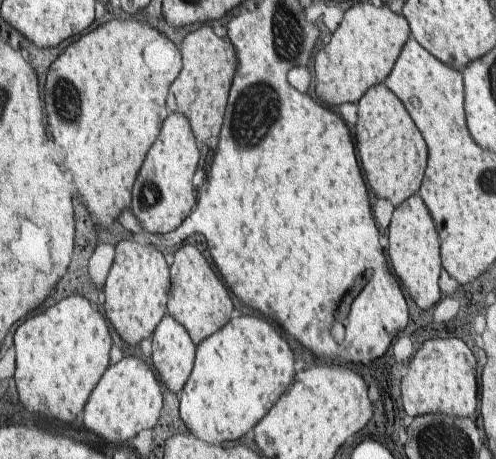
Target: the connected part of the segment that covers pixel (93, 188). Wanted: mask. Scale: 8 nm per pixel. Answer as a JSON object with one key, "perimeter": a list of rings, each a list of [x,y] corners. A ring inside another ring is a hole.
{"perimeter":[[[127,16],[81,34],[50,67],[44,97],[44,101],[48,101],[48,129],[56,145],[64,151],[64,163],[76,179],[76,191],[82,205],[86,203],[86,211],[106,229],[119,220],[124,209],[131,209],[136,180],[147,161],[150,145],[156,141],[162,121],[168,115],[164,105],[168,87],[178,77],[180,69],[182,57],[178,47],[148,22]]]}

